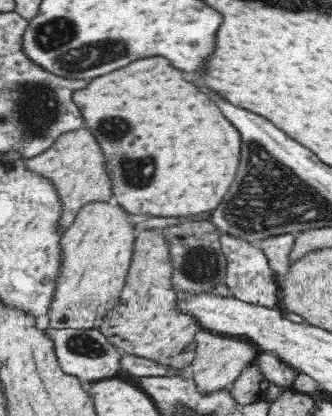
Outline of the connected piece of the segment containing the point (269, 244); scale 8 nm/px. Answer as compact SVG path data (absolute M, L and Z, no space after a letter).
M284 233L264 238L258 242L258 246L268 257L268 263L275 272L277 282L288 272L291 262L289 261L289 252L294 246L295 234Z

